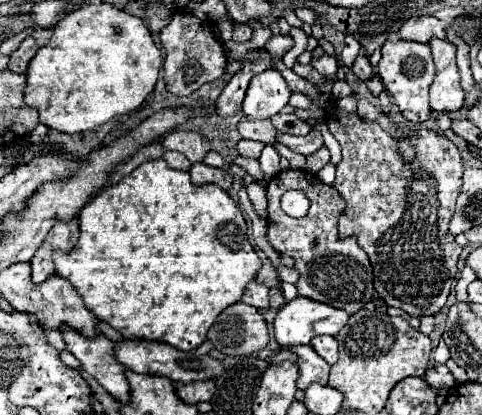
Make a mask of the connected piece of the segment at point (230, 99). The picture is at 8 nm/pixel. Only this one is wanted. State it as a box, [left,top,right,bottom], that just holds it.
[215,52,273,118]

